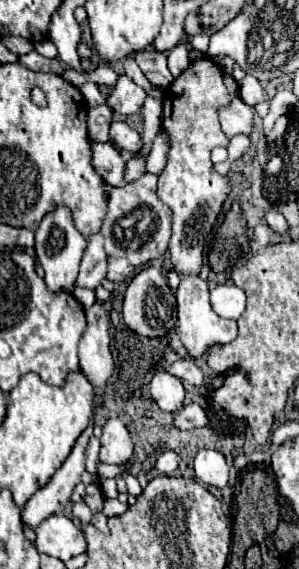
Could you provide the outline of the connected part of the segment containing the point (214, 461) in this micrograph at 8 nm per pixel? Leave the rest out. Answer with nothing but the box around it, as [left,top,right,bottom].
[194,449,229,489]

